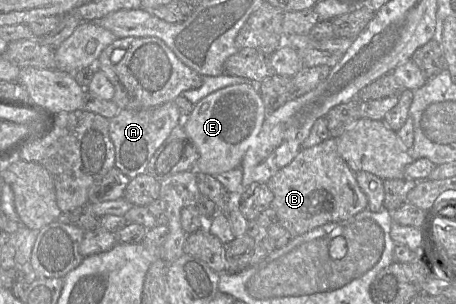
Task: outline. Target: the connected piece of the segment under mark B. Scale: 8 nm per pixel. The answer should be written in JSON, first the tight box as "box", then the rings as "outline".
{"box":[266,138,368,237],"outline":[[[328,138],[310,148],[301,148],[296,157],[266,184],[273,194],[270,206],[276,213],[277,222],[292,237],[300,236],[328,223],[347,220],[368,207],[367,197],[358,186],[354,172],[338,154],[337,142],[334,138]]]}

